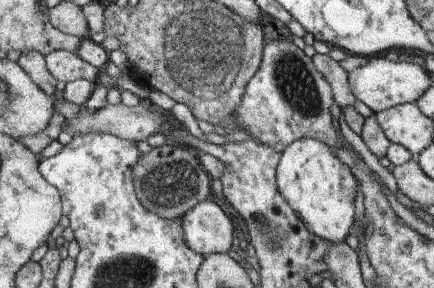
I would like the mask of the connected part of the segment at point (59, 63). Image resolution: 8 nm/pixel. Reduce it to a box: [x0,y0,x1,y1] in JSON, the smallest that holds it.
[46,50,101,84]

